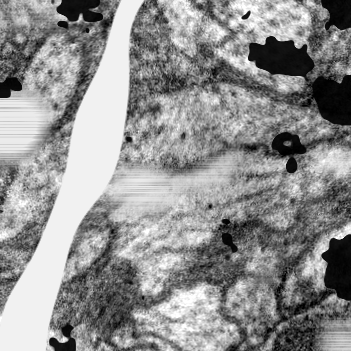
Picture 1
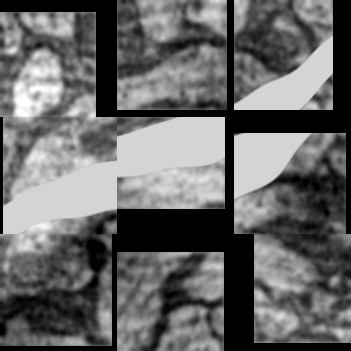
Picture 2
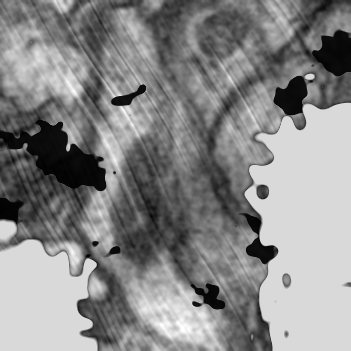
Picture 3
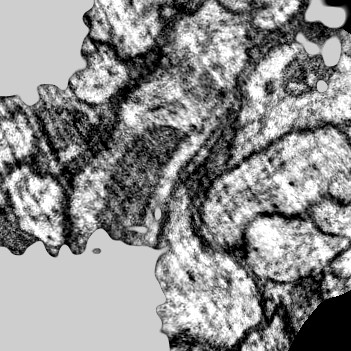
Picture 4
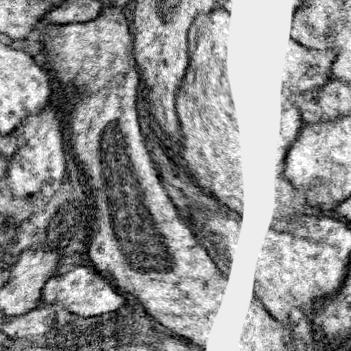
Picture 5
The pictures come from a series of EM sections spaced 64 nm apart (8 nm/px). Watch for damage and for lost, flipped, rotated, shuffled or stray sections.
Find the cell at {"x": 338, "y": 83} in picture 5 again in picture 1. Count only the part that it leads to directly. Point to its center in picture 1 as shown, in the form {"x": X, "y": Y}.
{"x": 255, "y": 304}

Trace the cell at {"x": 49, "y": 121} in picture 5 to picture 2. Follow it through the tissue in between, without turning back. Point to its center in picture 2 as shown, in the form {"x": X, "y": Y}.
{"x": 162, "y": 15}

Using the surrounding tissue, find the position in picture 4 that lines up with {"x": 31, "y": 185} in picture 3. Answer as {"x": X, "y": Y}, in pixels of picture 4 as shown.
{"x": 53, "y": 108}

